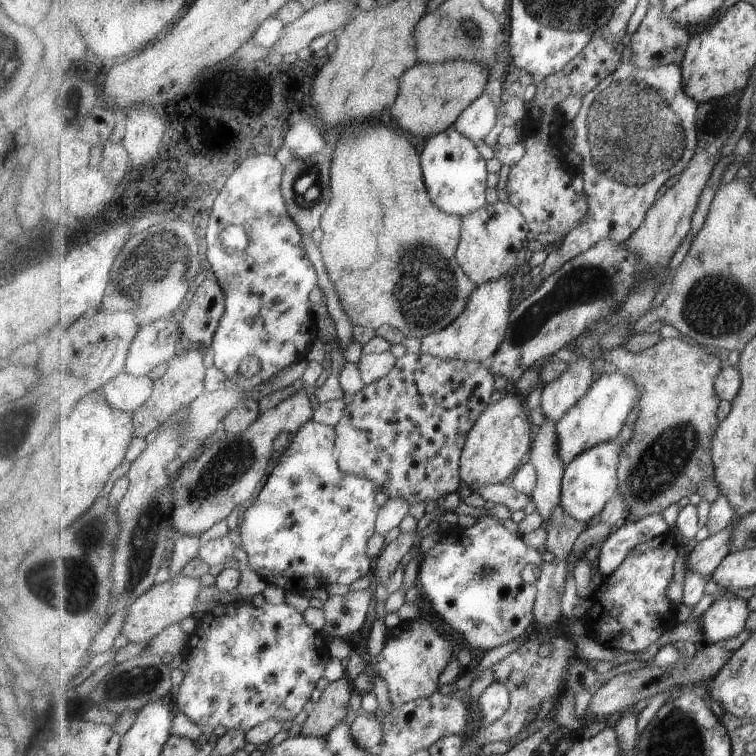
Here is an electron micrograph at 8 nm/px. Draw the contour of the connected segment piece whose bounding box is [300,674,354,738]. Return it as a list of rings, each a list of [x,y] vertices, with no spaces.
[[[346,674],[338,681],[329,682],[301,727],[301,734],[315,738],[329,736],[341,722],[345,722],[351,710],[349,700],[353,689],[352,680]]]

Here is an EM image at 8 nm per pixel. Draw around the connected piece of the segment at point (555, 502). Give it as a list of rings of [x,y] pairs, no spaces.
[[[544,419],[544,423],[535,428],[529,462],[535,465],[538,472],[537,488],[531,497],[536,511],[546,523],[553,510],[561,504],[562,480],[566,469],[565,462],[559,456],[559,433],[553,420]]]

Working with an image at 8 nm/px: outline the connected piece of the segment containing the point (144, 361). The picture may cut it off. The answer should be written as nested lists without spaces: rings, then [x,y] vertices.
[[[171,318],[143,326],[132,342],[125,372],[135,376],[150,375],[157,366],[169,363],[176,356],[179,340],[181,328]]]

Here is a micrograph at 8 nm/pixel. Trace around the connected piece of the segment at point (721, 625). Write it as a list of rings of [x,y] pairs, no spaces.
[[[717,599],[699,619],[706,643],[722,643],[739,636],[747,628],[749,616],[751,608],[747,599]]]

